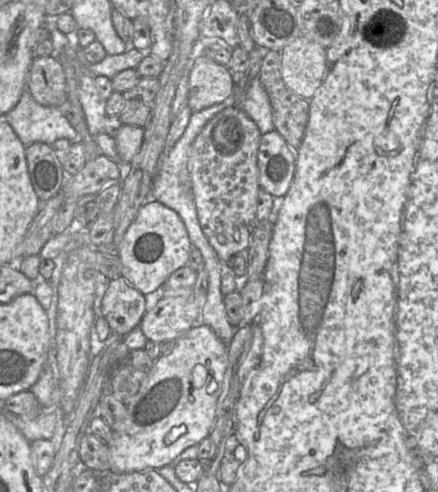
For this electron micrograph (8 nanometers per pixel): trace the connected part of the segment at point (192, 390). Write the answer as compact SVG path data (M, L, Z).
M203 322L195 323L175 341L169 354L155 360L139 392L125 403L125 418L110 426L112 439L105 443L109 448L109 471L128 473L172 464L185 449L208 437L227 367L227 344Z

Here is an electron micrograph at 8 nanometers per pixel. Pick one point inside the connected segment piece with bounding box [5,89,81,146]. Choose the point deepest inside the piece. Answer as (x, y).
(32, 122)

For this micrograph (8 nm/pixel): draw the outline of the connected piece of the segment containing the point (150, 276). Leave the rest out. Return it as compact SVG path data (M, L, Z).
M149 197L117 248L122 276L144 295L154 292L174 271L187 264L191 246L187 229L178 213Z

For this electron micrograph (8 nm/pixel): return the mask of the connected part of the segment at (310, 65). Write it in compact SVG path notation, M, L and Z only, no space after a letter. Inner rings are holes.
M305 36L280 50L283 82L296 95L311 99L327 72L326 49Z

